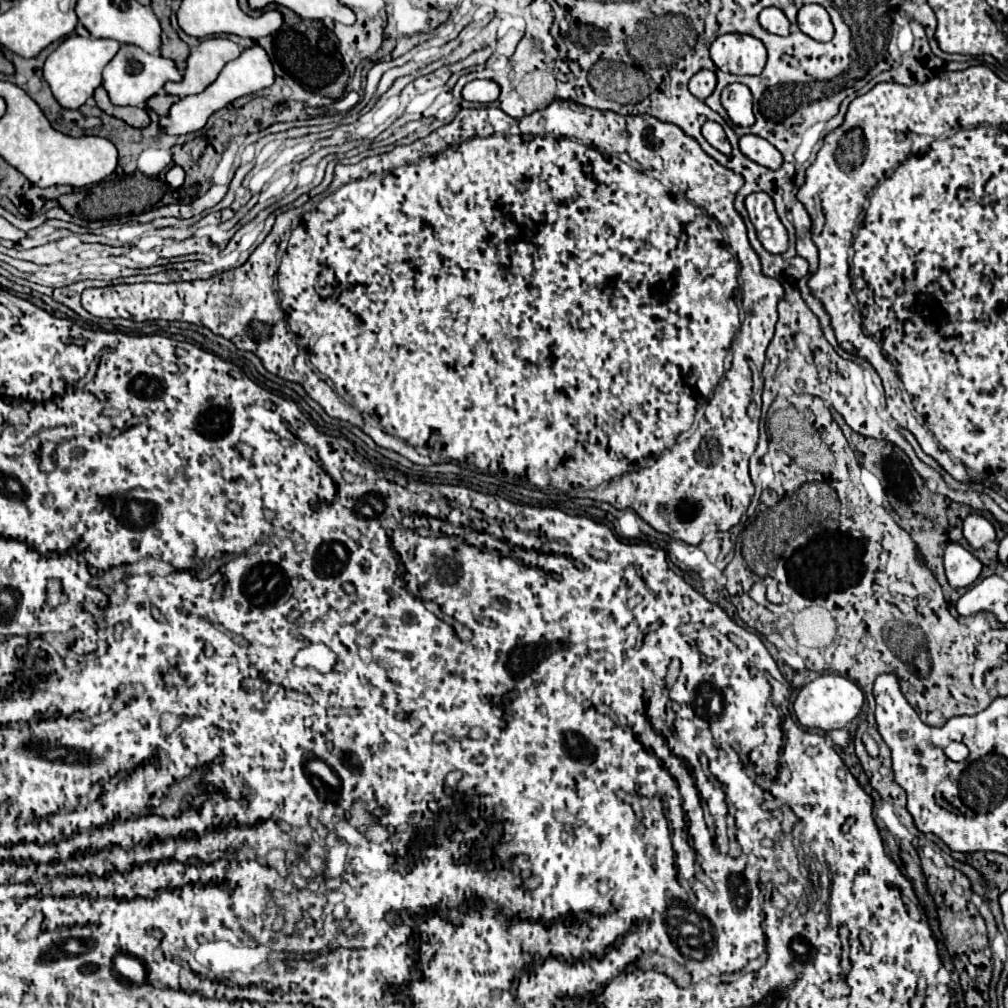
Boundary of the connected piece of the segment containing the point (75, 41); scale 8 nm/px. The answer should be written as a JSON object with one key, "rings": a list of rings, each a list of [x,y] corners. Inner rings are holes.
{"rings":[[[72,33],[66,37],[46,59],[44,63],[44,79],[48,81],[56,101],[64,109],[78,109],[92,97],[94,89],[102,83],[102,69],[106,63],[118,53],[120,43],[114,39],[94,39],[94,37],[80,37]]]}

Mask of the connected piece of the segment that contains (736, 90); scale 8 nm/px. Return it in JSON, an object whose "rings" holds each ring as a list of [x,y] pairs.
{"rings":[[[732,83],[722,91],[722,105],[728,111],[730,119],[736,125],[750,127],[754,125],[754,113],[752,113],[752,93],[742,83]]]}

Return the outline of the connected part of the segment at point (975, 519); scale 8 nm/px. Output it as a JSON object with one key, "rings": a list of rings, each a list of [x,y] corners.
{"rings":[[[970,513],[964,519],[964,537],[974,549],[980,549],[988,541],[996,539],[996,531],[992,521],[986,519],[982,513]]]}

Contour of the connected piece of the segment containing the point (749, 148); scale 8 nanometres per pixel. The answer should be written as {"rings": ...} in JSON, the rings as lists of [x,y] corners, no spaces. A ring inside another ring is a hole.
{"rings":[[[758,135],[740,137],[740,149],[748,159],[752,159],[758,165],[764,165],[768,169],[778,169],[782,165],[782,153],[772,143],[768,143],[766,139],[762,139]]]}

